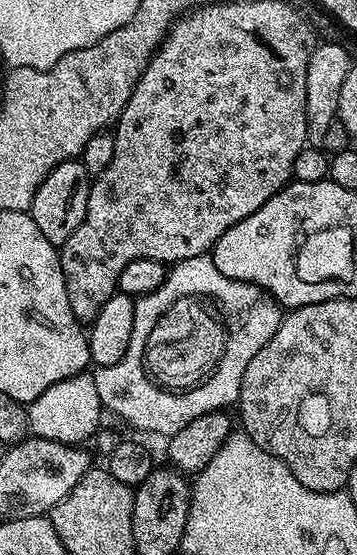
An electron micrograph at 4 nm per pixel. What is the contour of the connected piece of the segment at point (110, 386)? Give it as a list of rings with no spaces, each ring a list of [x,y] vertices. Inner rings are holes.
[[[209,254],[197,255],[191,259],[185,259],[179,263],[173,264],[167,270],[166,280],[161,283],[157,289],[147,295],[137,296],[135,307],[135,327],[132,329],[131,344],[128,345],[128,351],[124,354],[123,359],[114,365],[107,367],[99,367],[93,372],[92,377],[96,381],[96,393],[100,393],[100,401],[103,408],[107,412],[110,411],[114,415],[119,415],[124,422],[130,427],[135,427],[138,431],[151,431],[154,435],[163,435],[169,437],[174,435],[180,429],[184,429],[184,425],[188,425],[188,421],[196,421],[196,417],[204,417],[204,413],[212,413],[213,411],[221,411],[237,404],[238,394],[240,393],[240,385],[244,377],[244,369],[248,369],[248,361],[252,361],[252,357],[256,357],[256,353],[260,353],[260,349],[264,349],[264,345],[268,345],[268,341],[272,337],[272,333],[276,333],[276,329],[282,323],[284,314],[283,308],[279,307],[269,294],[263,292],[261,287],[257,287],[255,283],[245,283],[244,281],[236,281],[224,277],[224,273],[220,273],[220,269],[216,269],[213,258]],[[191,292],[203,292],[210,299],[219,302],[223,310],[224,323],[228,327],[228,355],[222,361],[218,373],[214,375],[214,379],[210,383],[202,383],[198,389],[194,389],[194,393],[186,391],[186,397],[178,399],[178,389],[176,389],[176,397],[172,395],[172,389],[166,387],[166,379],[164,377],[156,377],[156,381],[160,381],[160,387],[156,387],[152,381],[144,381],[144,367],[138,367],[140,361],[140,351],[142,351],[142,342],[146,339],[146,332],[150,331],[150,327],[154,327],[161,321],[163,312],[174,304],[174,296],[189,294]]]

